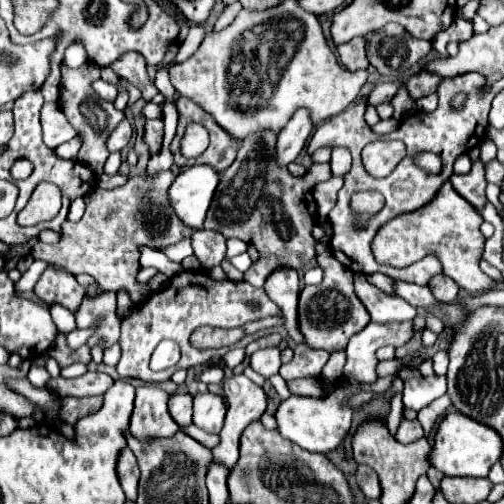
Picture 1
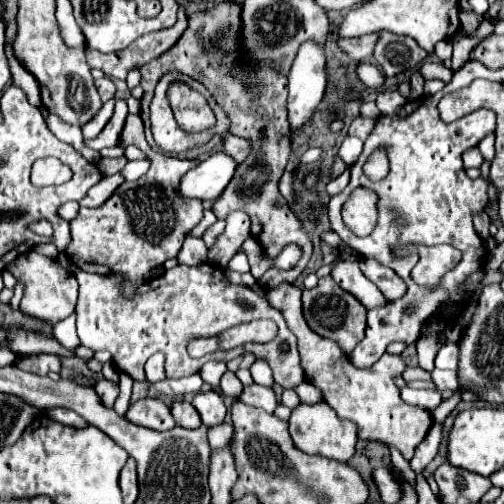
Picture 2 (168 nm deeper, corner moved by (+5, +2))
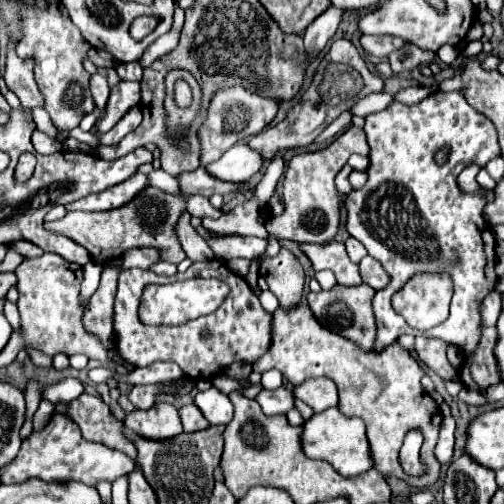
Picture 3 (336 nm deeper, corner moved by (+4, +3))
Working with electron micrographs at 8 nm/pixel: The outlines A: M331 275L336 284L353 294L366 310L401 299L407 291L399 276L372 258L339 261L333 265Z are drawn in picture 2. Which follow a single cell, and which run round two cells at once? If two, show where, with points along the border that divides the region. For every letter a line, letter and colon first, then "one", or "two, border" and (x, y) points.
A: two, border (358, 260), (359, 269), (389, 300)

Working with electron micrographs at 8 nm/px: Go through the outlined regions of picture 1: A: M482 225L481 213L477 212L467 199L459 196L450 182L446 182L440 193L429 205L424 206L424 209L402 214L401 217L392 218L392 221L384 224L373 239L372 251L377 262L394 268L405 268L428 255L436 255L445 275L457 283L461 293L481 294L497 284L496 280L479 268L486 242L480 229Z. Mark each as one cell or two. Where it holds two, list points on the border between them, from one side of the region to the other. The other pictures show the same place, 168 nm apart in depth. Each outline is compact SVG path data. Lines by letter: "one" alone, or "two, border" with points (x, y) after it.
A: one

